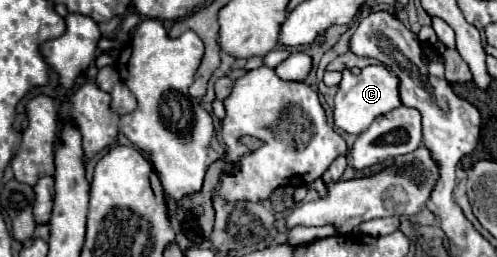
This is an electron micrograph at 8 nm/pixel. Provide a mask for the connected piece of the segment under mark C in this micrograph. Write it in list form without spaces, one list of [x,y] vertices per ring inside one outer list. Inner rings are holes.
[[[382,63],[368,65],[362,69],[358,77],[350,75],[349,69],[342,71],[342,83],[338,85],[338,93],[334,97],[334,123],[344,129],[346,133],[360,135],[370,127],[370,123],[396,107],[402,105],[400,101],[400,79]]]

